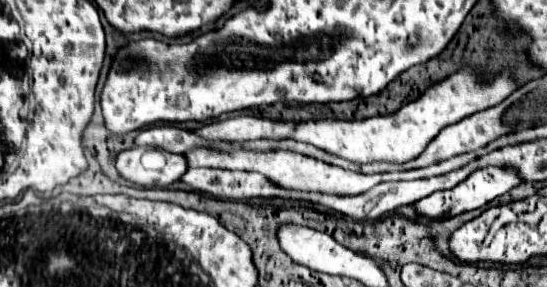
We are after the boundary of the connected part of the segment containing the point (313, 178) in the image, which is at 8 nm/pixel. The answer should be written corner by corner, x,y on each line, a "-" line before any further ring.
520,132
496,138
496,142
490,142
490,146
484,146
482,150
474,150
474,152
466,152
466,154
458,154
454,158
448,158
446,162
438,162
434,166
428,168
416,168
416,170
406,170
406,172
384,172
384,174
360,174
360,172
352,172
352,170
344,170
340,166
332,166
326,162
320,162
316,158
292,152
292,150
266,150
266,152
252,152
252,150
230,150
230,152
220,152
220,150
212,150
212,148
202,148
202,150
190,150
190,154
186,154
188,158
188,166
196,168
196,166
204,166
204,168
224,168
224,170
254,170
260,172
264,176
268,176
272,182
290,188
290,190
316,190
316,192
328,192
328,194
362,194
366,190
370,190
372,186
380,184
380,182
392,182
392,180
418,180
418,178
432,178
432,176
440,176
446,174
450,170
456,170
460,166
464,166
466,162
488,154
492,150
498,150
506,144
516,144
516,138
522,136

